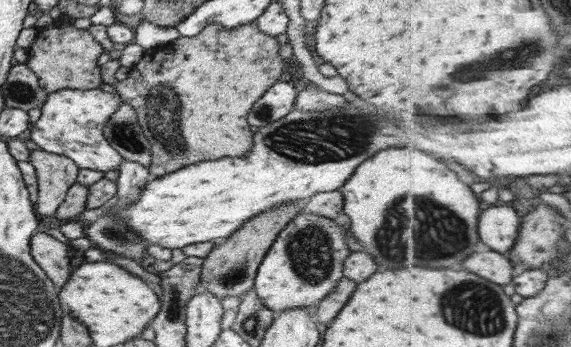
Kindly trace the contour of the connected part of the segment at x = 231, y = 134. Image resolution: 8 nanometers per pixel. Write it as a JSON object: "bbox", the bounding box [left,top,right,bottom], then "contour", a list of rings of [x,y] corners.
{"bbox":[114,21,286,178],"contour":[[[255,21],[227,29],[205,26],[196,36],[178,37],[173,43],[161,47],[145,48],[142,58],[129,68],[127,77],[114,84],[115,92],[136,113],[142,132],[150,145],[147,166],[151,178],[176,172],[200,161],[213,161],[222,157],[241,157],[252,146],[253,132],[246,124],[250,106],[262,96],[262,92],[275,82],[286,78],[283,66],[286,61],[278,55],[279,45],[275,36],[258,30]]]}

